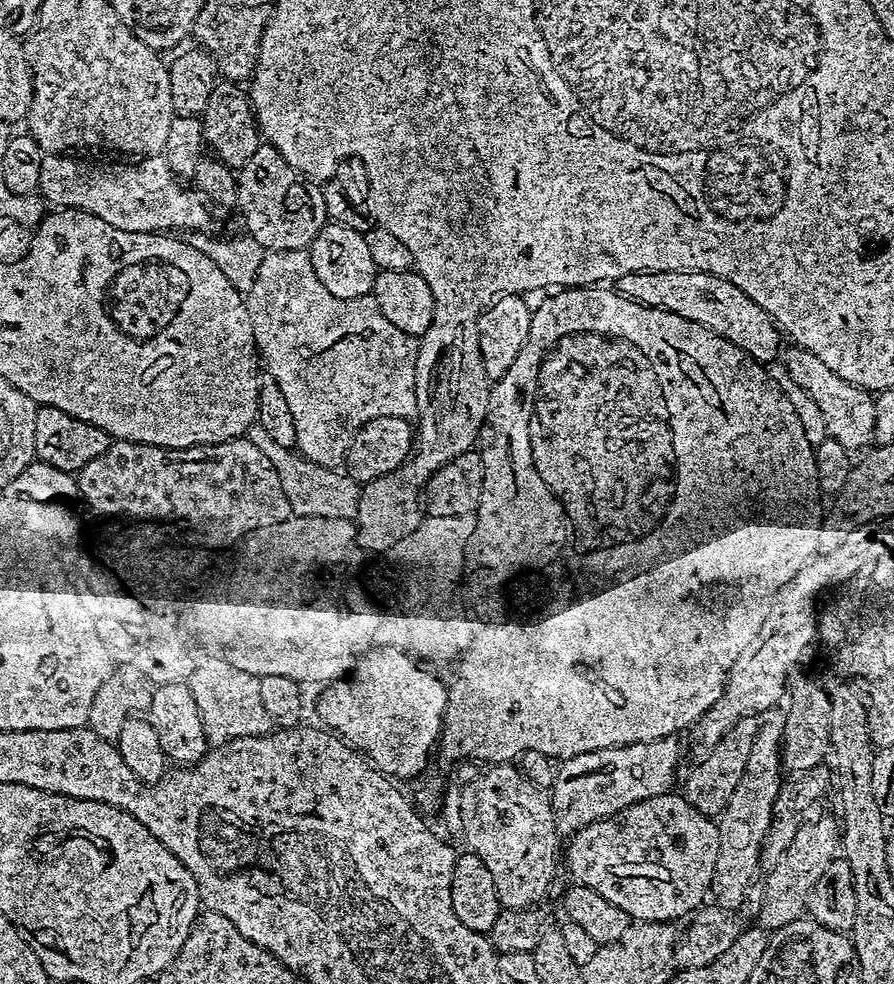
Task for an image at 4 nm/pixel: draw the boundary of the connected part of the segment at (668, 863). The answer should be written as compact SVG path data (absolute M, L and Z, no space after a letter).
M669 794L666 796L655 796L654 798L646 798L642 802L638 802L634 806L626 806L621 812L615 812L613 816L608 816L605 820L595 820L590 822L584 828L575 829L571 833L572 836L568 840L568 849L564 852L564 860L568 863L568 872L571 878L577 884L585 884L590 890L594 890L598 894L602 894L602 898L606 898L606 902L610 902L614 906L618 906L618 910L622 910L633 921L636 922L676 922L679 916L687 917L689 914L696 912L698 908L705 903L704 895L709 895L712 879L714 878L714 870L718 860L718 830L716 829L717 821L715 819L703 816L696 809L684 800L683 795Z

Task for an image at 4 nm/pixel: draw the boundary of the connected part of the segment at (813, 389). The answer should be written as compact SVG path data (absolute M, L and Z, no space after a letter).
M788 346L782 352L782 365L790 378L808 392L810 398L821 411L827 435L842 442L849 450L867 449L873 443L876 434L876 402L864 389L838 378L822 358L810 354L810 350Z

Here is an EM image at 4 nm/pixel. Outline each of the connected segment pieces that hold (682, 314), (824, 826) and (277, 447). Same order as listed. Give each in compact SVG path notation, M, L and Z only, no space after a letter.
M678 270L635 272L622 274L622 278L615 280L614 288L621 296L630 302L638 302L643 308L666 310L670 314L678 314L678 318L706 326L706 330L726 338L726 342L734 342L738 350L754 358L758 364L768 366L781 355L782 332L776 327L775 320L762 310L762 306L758 306L758 302L754 302L754 298L746 298L746 294L738 290L734 282L726 282L726 278Z
M812 818L802 824L788 848L775 857L776 865L769 870L768 877L764 880L764 901L760 904L759 927L775 930L801 919L814 882L818 882L818 878L822 878L822 870L830 866L841 840L837 821L835 824L832 820Z
M255 424L246 432L247 439L266 457L276 477L277 489L285 505L288 504L293 511L291 513L296 516L322 517L324 520L351 519L354 514L354 494L346 490L347 479L335 469L332 471L322 467L321 463L310 461L294 452L292 454L280 443L274 442L272 435L261 424Z

